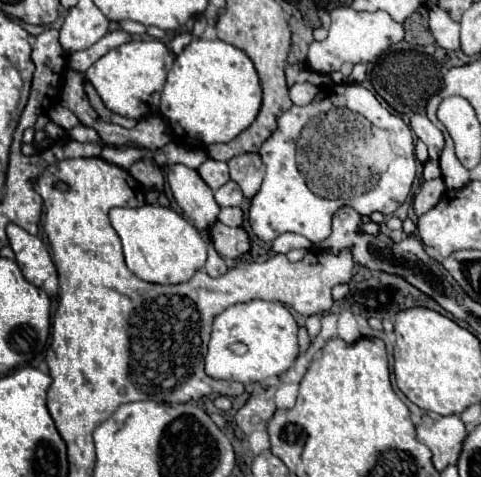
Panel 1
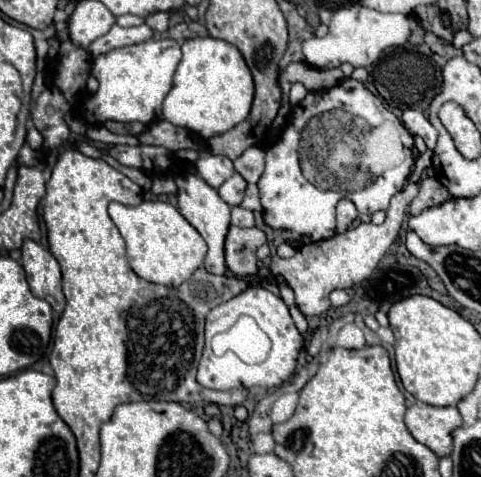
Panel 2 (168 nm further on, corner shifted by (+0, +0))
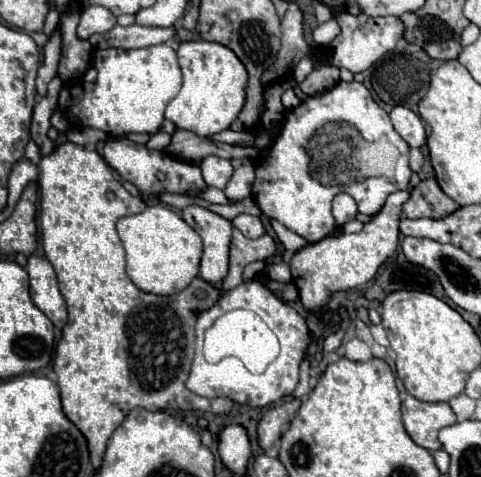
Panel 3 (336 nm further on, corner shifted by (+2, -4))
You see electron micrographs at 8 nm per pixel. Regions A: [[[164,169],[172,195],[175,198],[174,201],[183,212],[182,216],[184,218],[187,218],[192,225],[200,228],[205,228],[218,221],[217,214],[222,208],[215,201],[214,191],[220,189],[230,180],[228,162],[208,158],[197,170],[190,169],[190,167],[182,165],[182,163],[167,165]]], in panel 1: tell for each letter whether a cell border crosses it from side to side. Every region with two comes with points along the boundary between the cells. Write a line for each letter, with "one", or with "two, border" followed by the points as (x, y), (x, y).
A: two, border (196, 170), (200, 178), (213, 191)

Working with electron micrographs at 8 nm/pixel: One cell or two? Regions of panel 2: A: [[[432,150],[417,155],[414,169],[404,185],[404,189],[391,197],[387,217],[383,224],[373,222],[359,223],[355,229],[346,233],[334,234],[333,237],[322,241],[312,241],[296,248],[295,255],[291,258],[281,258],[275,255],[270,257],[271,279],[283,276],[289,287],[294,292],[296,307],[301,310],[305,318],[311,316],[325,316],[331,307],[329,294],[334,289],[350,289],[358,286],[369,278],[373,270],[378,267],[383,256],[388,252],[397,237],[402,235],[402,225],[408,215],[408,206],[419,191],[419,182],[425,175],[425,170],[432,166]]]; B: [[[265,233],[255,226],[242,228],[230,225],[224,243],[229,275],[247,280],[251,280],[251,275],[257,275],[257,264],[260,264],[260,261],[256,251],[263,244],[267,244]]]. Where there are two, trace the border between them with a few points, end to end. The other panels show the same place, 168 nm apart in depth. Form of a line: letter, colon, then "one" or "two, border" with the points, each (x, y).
A: one
B: one

